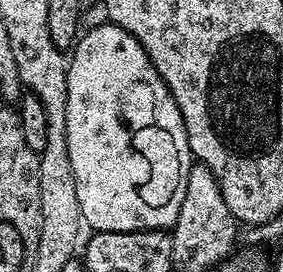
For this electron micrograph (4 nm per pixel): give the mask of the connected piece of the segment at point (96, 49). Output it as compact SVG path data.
M108 21L105 25L88 27L80 34L69 55L67 65L67 104L65 105L65 129L69 141L69 161L73 165L73 177L77 181L77 202L81 204L84 224L92 232L96 231L162 231L174 228L177 217L181 213L181 201L185 201L185 185L189 185L189 173L193 156L189 149L189 137L185 133L185 125L181 117L181 109L177 109L177 101L173 101L171 90L157 73L153 61L145 53L145 49L125 29Z

